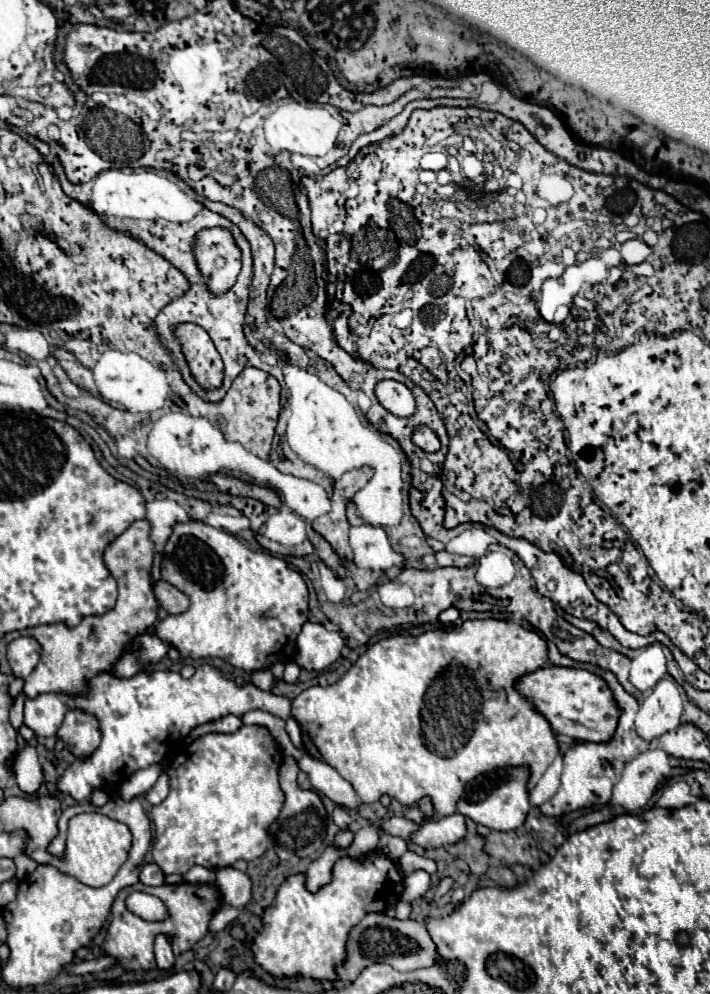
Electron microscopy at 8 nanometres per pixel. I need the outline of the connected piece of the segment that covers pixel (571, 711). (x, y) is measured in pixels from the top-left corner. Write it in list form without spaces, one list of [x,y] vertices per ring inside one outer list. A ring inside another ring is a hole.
[[[543,666],[519,680],[519,690],[549,720],[551,728],[579,742],[609,742],[617,730],[621,710],[609,690],[609,684],[587,670]]]

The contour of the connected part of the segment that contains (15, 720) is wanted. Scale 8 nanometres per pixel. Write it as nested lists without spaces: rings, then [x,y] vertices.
[[[21,692],[21,694],[15,698],[13,706],[11,706],[11,724],[13,724],[15,728],[19,728],[19,726],[23,724],[23,702],[25,702],[25,694]]]

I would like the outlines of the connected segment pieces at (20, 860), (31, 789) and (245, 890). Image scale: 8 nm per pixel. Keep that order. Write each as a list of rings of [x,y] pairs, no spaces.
[[[24,853],[17,855],[14,858],[15,866],[16,866],[16,877],[19,880],[24,878],[24,875],[30,874],[33,872],[38,864],[26,856]]]
[[[27,746],[21,752],[17,752],[17,758],[13,762],[13,774],[19,788],[25,794],[35,796],[39,792],[43,784],[43,768],[39,764],[39,758],[33,746]]]
[[[235,868],[217,870],[215,886],[221,892],[223,902],[231,904],[233,908],[243,908],[253,898],[253,880],[245,872]]]

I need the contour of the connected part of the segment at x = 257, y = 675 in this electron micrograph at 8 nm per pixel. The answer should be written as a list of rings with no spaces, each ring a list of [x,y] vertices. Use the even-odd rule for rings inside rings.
[[[263,668],[263,670],[255,670],[253,672],[253,676],[251,676],[251,682],[257,686],[257,688],[261,688],[261,690],[273,690],[275,688],[275,684],[277,684],[277,680],[275,680],[275,676],[271,674],[271,670],[267,670],[267,668]]]

